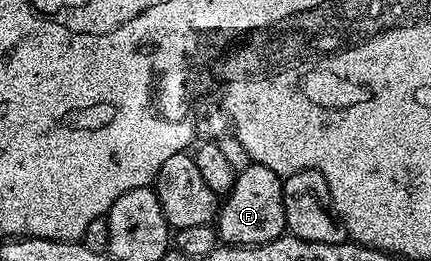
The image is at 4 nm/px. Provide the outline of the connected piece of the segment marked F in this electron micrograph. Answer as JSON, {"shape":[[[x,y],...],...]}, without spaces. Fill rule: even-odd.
{"shape":[[[254,163],[236,172],[233,187],[222,198],[217,214],[220,242],[225,245],[260,245],[284,236],[286,228],[283,178],[269,171],[269,167]]]}

